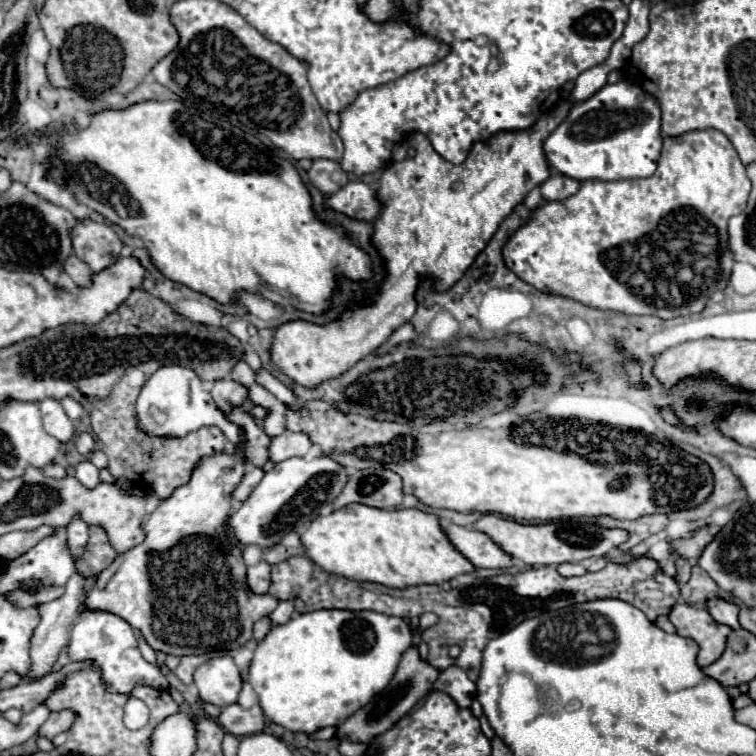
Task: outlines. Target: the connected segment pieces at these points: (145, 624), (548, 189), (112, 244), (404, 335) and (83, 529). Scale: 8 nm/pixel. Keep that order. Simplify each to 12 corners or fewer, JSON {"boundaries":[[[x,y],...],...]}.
{"boundaries":[[[243,445],[199,459],[83,607],[155,651],[251,639],[275,611],[229,541]],[[553,173],[541,185],[547,201],[561,201],[579,189],[579,181]],[[89,217],[71,229],[73,253],[93,273],[123,247],[109,225]],[[411,323],[391,335],[377,355],[391,353],[397,345],[417,337]],[[81,519],[67,527],[67,549],[77,561],[87,547],[89,527]]]}

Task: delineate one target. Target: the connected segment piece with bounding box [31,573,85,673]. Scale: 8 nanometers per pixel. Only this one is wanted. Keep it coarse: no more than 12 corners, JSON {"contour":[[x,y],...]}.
{"contour":[[75,573],[65,593],[39,605],[31,667],[51,671],[69,643],[83,601]]}

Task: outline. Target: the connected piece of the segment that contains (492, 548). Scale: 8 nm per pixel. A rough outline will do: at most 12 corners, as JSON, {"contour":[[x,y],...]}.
{"contour":[[443,525],[447,539],[473,567],[505,569],[513,559],[485,533]]}

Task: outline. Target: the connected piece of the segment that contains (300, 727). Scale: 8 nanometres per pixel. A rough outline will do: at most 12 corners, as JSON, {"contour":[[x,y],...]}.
{"contour":[[401,617],[275,625],[249,683],[271,723],[337,727],[387,687]]}

